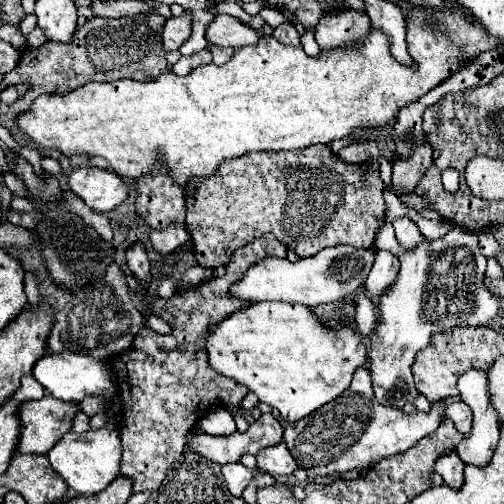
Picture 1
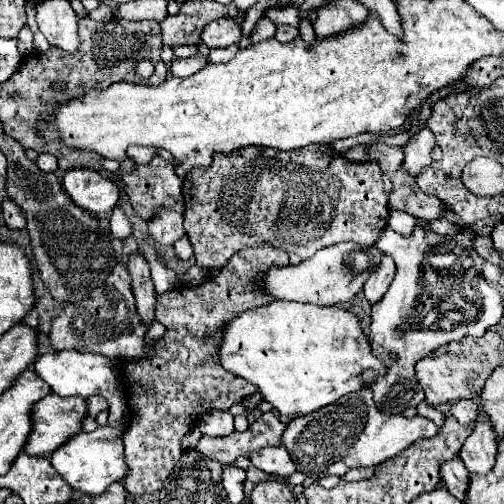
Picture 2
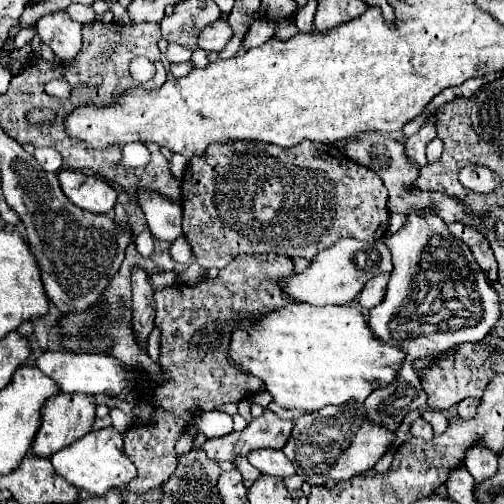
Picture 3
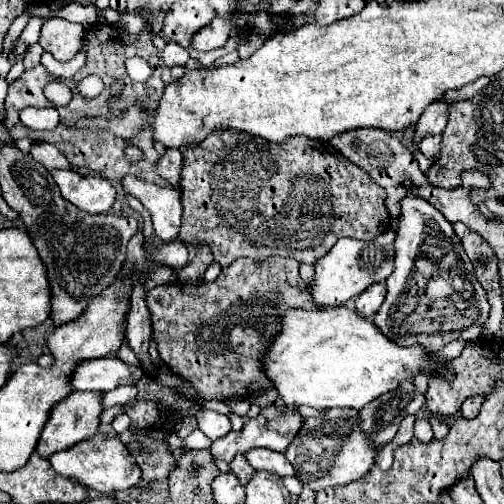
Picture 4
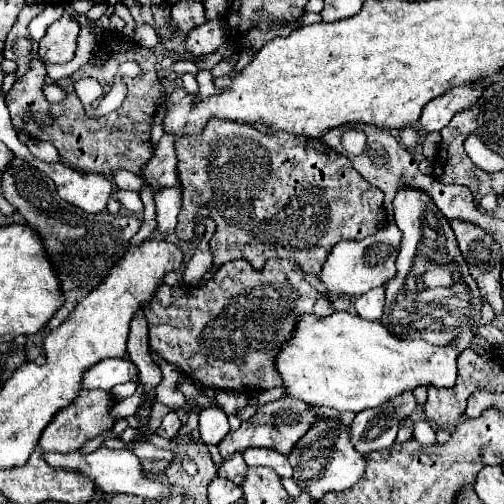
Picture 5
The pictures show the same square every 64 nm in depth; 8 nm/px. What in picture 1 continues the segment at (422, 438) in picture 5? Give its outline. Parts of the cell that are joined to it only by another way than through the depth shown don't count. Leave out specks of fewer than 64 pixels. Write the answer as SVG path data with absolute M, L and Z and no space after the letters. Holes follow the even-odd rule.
M358 368L348 390L344 390L332 402L320 406L316 412L312 412L312 416L286 426L284 442L298 466L304 466L310 476L348 472L352 468L372 468L378 464L378 460L412 448L420 438L432 434L440 426L448 406L446 400L434 402L428 414L420 410L404 414L396 408L378 404L366 376L370 376L370 372L366 368Z

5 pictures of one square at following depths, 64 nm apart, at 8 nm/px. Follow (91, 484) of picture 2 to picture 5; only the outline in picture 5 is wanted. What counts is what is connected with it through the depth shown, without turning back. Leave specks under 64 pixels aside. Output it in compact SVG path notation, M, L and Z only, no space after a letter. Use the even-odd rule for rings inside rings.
M100 446L100 448L96 448L94 452L88 452L88 454L84 454L82 450L76 450L76 452L70 452L70 454L44 454L44 460L48 464L52 464L52 468L62 468L62 470L84 474L86 478L90 478L94 482L96 488L102 490L102 494L120 494L122 492L122 494L138 494L144 500L156 500L156 498L168 496L172 492L170 486L162 484L160 480L146 478L138 456L132 454L128 448L114 450L114 448Z

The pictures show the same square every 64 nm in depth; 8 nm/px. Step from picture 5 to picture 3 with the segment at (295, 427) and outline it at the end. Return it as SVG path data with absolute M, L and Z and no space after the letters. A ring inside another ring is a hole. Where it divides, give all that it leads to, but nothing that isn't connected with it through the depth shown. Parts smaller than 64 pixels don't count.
M264 410L264 414L260 418L254 418L242 432L230 432L228 436L222 438L208 438L202 446L202 450L206 452L206 456L214 462L234 462L236 456L246 456L252 450L258 448L276 448L280 450L284 446L284 440L288 440L288 432L292 432L292 422L290 420L280 420L272 410Z

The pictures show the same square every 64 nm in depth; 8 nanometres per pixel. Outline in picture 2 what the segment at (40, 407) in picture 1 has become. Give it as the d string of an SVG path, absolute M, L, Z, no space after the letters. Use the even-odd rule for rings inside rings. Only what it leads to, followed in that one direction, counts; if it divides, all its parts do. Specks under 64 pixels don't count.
M48 394L32 406L32 430L24 444L24 452L30 456L50 456L64 440L68 440L68 436L80 432L84 416L84 400L64 400L56 394Z

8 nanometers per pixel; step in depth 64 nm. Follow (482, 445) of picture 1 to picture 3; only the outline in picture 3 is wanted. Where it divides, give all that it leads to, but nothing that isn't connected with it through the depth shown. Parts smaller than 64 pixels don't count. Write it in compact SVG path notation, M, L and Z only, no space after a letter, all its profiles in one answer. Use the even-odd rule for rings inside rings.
M474 444L472 448L468 448L468 452L464 456L464 466L478 485L484 478L492 476L497 471L498 456L492 450L488 450L480 444Z

